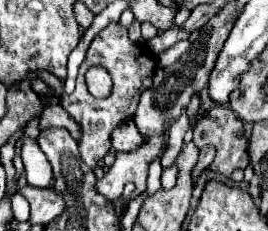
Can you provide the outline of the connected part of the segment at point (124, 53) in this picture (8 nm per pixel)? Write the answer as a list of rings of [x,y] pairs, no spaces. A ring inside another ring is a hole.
[[[109,24],[107,28],[103,28],[97,38],[91,42],[89,50],[87,50],[87,58],[79,68],[79,76],[77,76],[77,88],[71,96],[63,96],[61,98],[61,106],[75,118],[75,122],[81,126],[81,138],[77,142],[79,146],[79,154],[83,158],[83,162],[89,168],[99,166],[99,162],[107,156],[109,148],[111,148],[111,130],[123,122],[135,116],[135,106],[139,102],[139,96],[143,94],[143,90],[147,90],[147,86],[151,86],[151,74],[153,74],[155,62],[153,58],[149,58],[149,54],[145,54],[143,50],[139,50],[127,36],[127,28],[123,28],[121,24]],[[91,66],[107,66],[111,78],[113,78],[113,88],[111,94],[107,98],[93,98],[91,92],[87,90],[85,84],[85,74]]]

